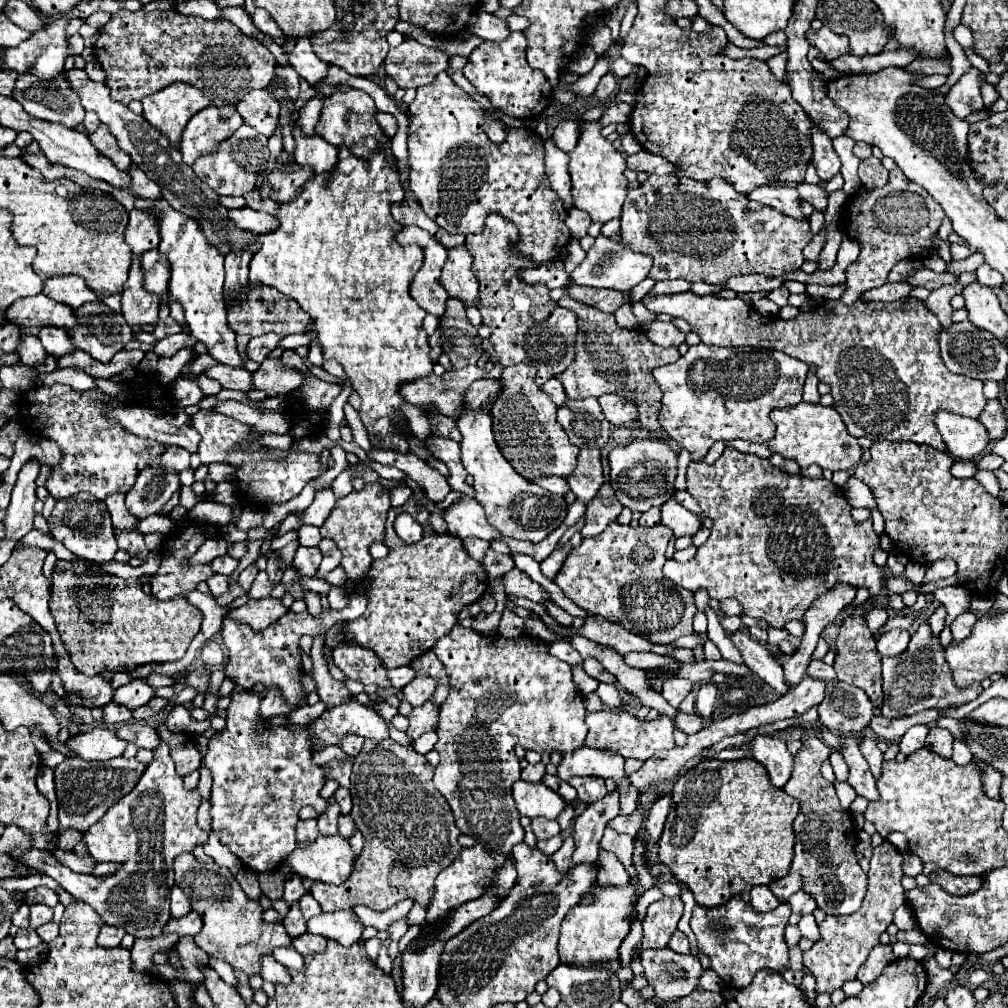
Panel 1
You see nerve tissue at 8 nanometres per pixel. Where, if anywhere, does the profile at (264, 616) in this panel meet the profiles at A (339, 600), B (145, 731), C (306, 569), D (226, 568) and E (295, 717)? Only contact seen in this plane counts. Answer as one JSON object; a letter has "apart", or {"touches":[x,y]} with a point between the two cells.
{"A":"apart","B":"apart","C":"apart","D":"apart","E":"apart"}

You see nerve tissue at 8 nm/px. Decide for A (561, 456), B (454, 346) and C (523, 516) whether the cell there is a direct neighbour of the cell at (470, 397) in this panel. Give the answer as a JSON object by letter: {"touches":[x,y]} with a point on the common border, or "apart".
{"A":{"touches":[497,393]},"B":"apart","C":{"touches":[477,407]}}

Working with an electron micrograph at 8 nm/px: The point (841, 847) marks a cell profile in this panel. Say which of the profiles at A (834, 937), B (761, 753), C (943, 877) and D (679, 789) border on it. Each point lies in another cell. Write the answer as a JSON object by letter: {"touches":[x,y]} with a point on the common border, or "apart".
{"A":{"touches":[861,903]},"B":{"touches":[791,772]},"C":"apart","D":{"touches":[792,824]}}

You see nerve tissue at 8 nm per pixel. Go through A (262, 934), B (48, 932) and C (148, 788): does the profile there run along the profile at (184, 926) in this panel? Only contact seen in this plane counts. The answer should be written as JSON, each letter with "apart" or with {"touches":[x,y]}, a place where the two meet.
{"A":{"touches":[201,920]},"B":"apart","C":{"touches":[164,926]}}

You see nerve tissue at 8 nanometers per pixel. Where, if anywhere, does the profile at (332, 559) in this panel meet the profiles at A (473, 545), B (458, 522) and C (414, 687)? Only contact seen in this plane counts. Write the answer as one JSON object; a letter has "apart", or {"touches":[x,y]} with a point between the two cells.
{"A":"apart","B":"apart","C":"apart"}

